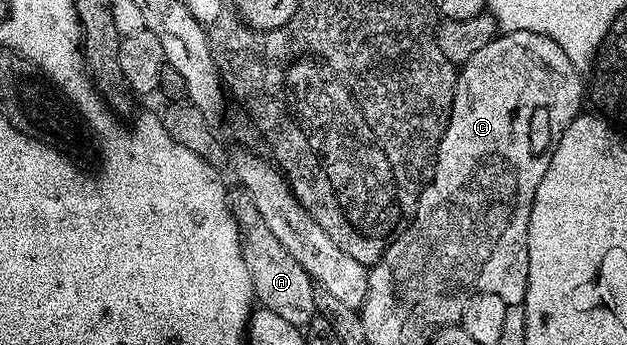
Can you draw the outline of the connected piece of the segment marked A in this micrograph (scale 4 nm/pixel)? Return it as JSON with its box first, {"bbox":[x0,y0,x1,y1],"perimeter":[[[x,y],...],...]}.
{"bbox":[229,189,317,328],"perimeter":[[[232,189],[229,201],[239,229],[239,243],[241,252],[245,256],[245,268],[249,268],[249,276],[253,280],[258,305],[269,312],[277,312],[277,316],[281,316],[289,324],[300,328],[306,327],[317,314],[315,283],[307,275],[305,268],[301,268],[301,264],[297,264],[297,260],[293,260],[289,252],[285,252],[281,240],[277,240],[277,236],[269,232],[265,220],[261,218],[261,212],[257,210],[257,204],[253,204],[253,196],[249,196],[247,190]]]}

